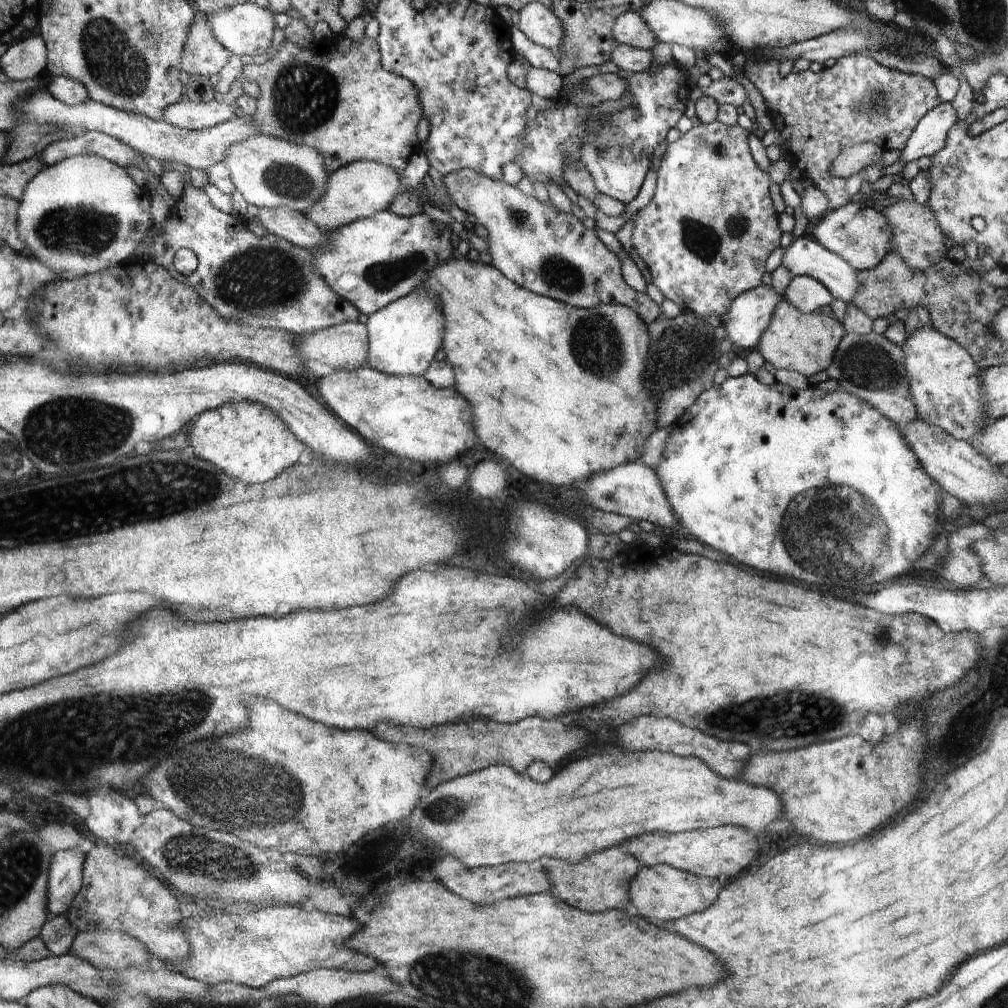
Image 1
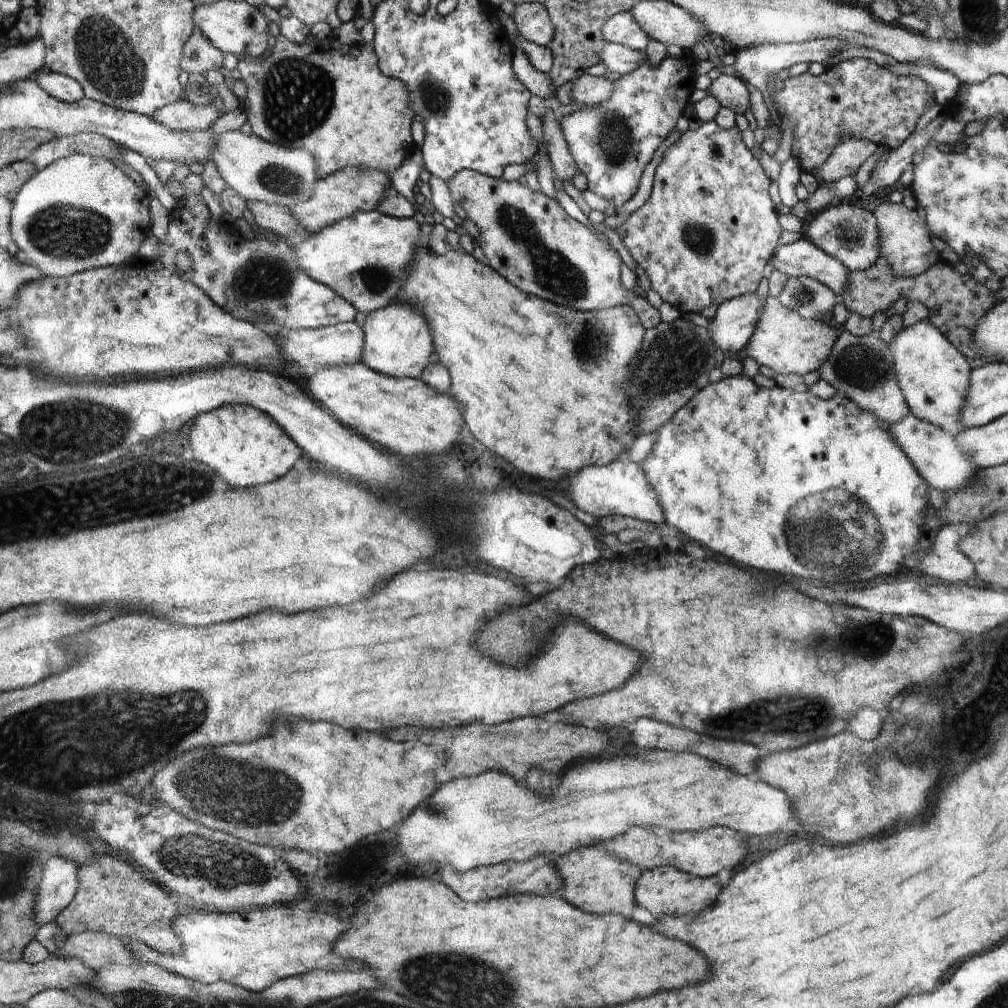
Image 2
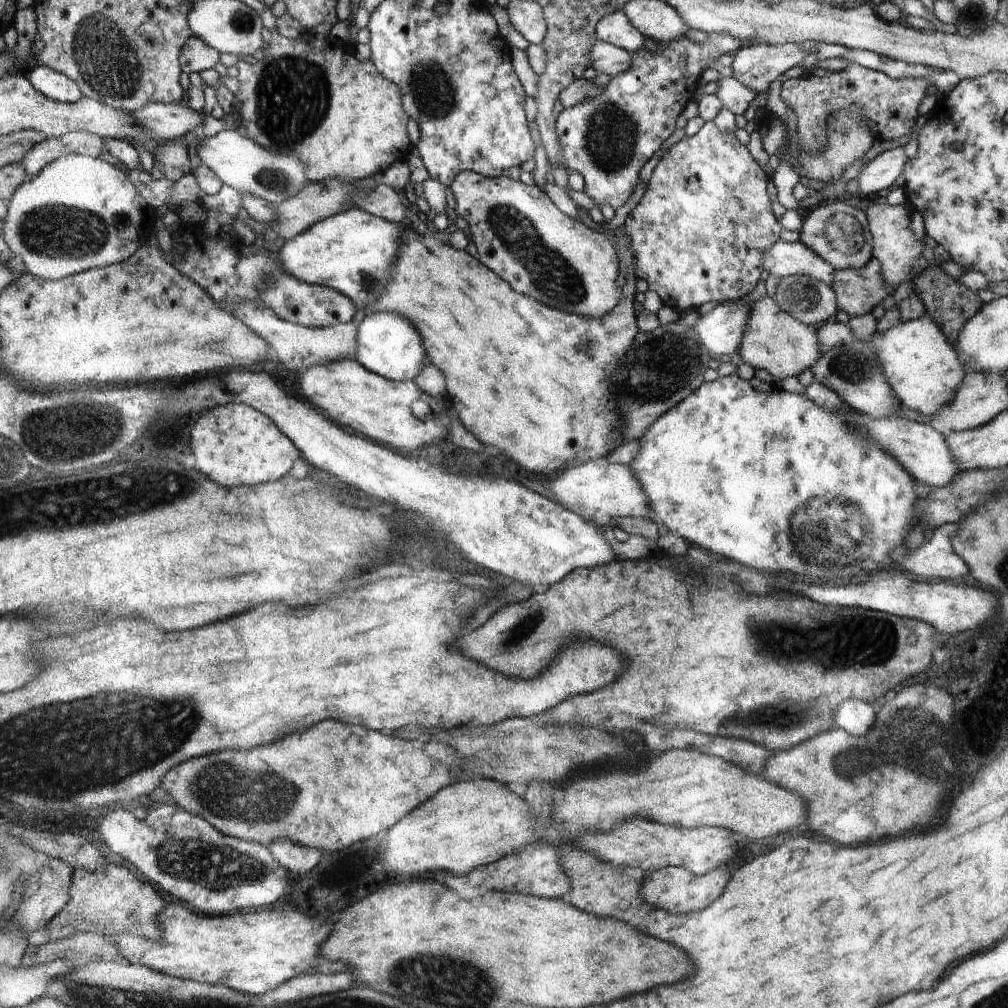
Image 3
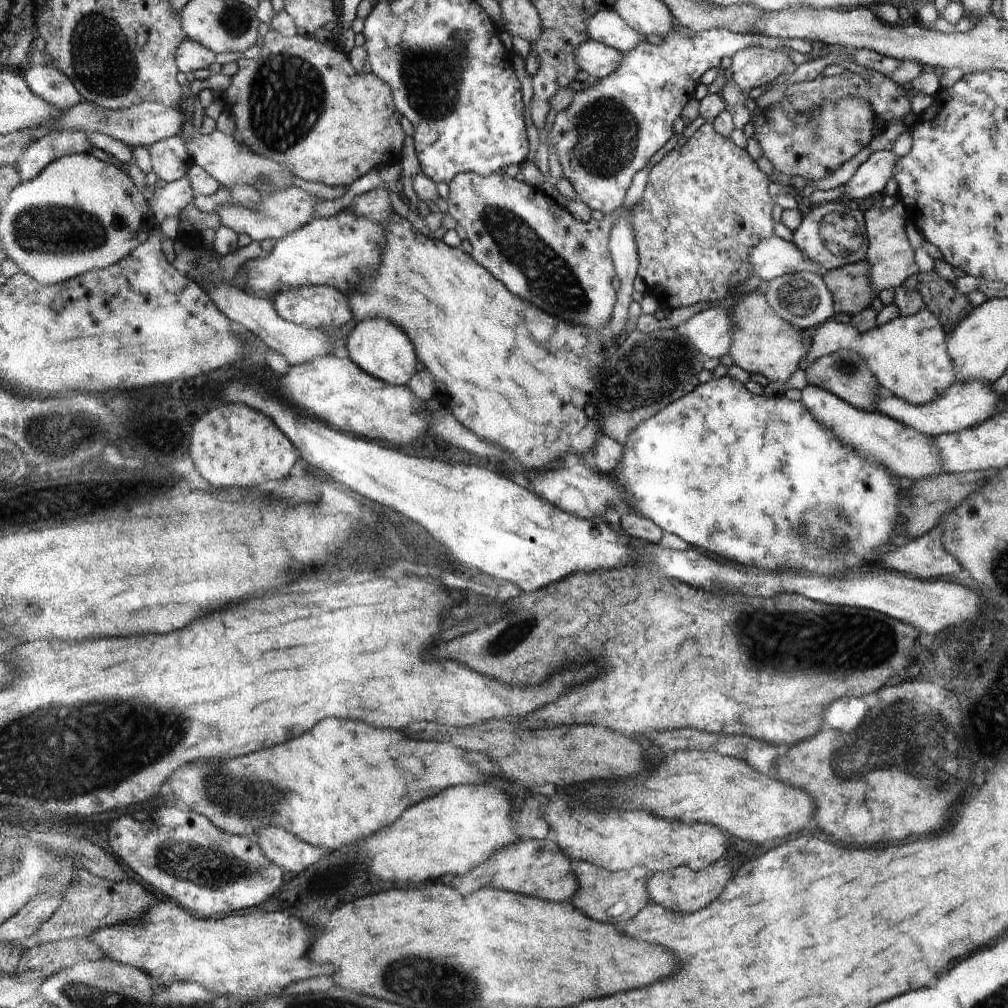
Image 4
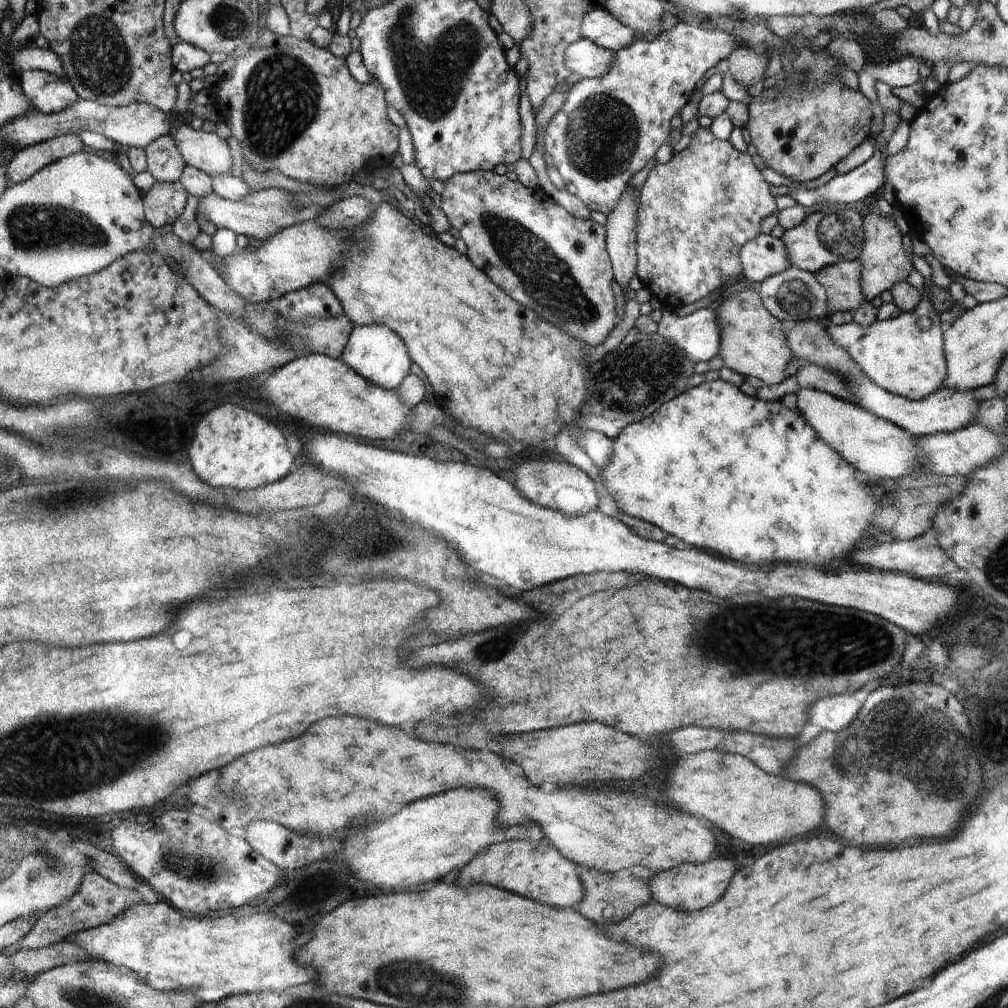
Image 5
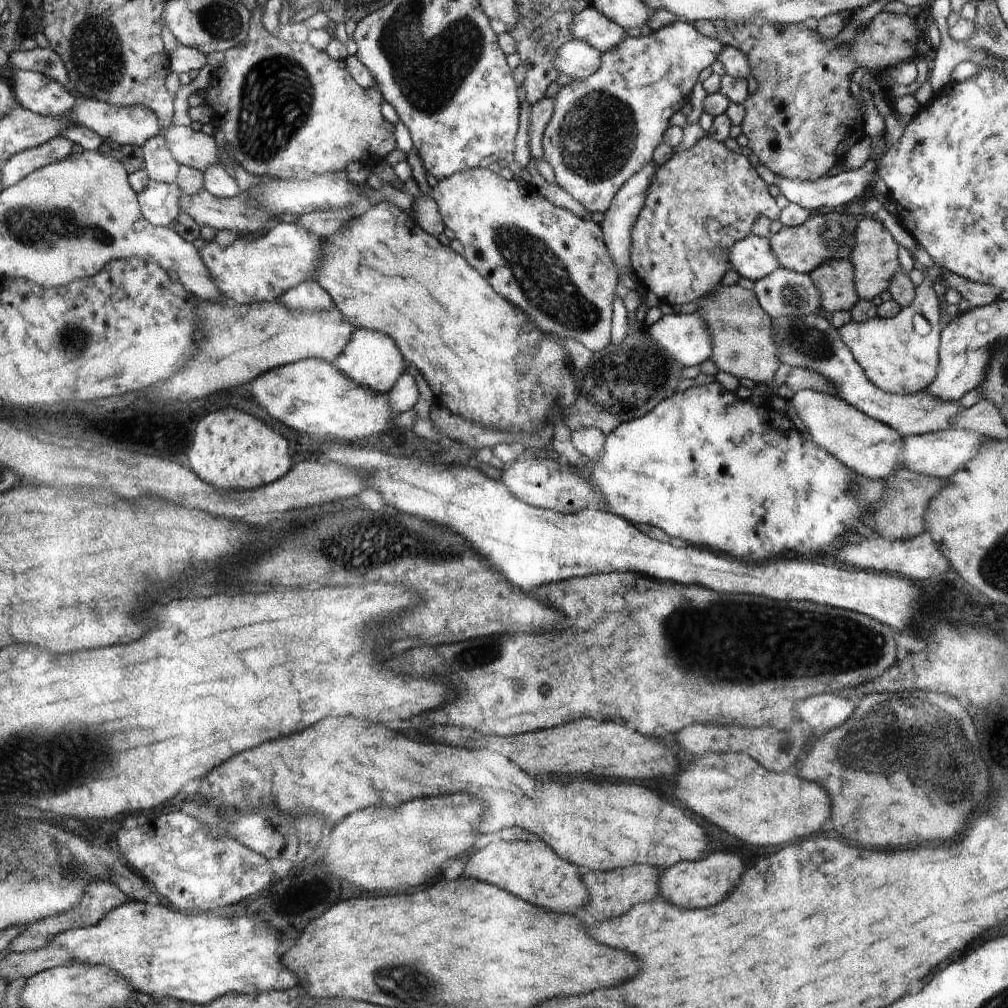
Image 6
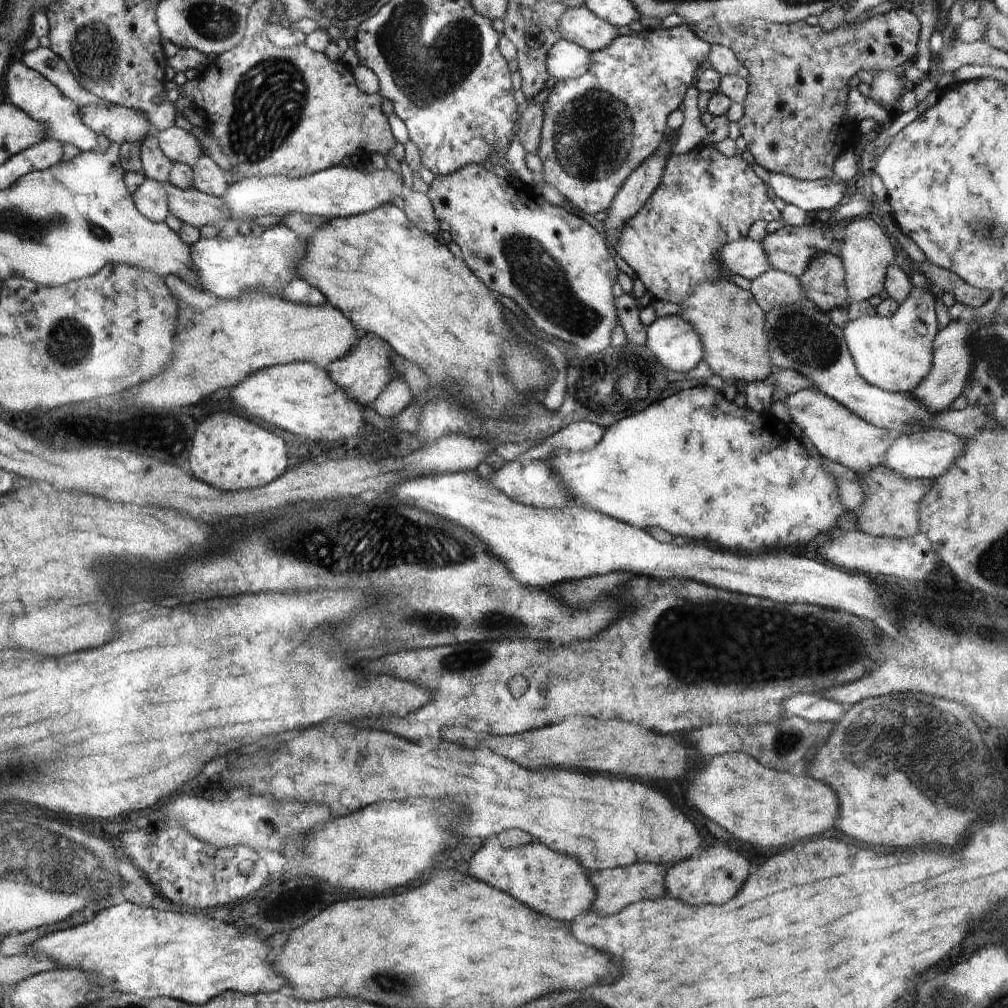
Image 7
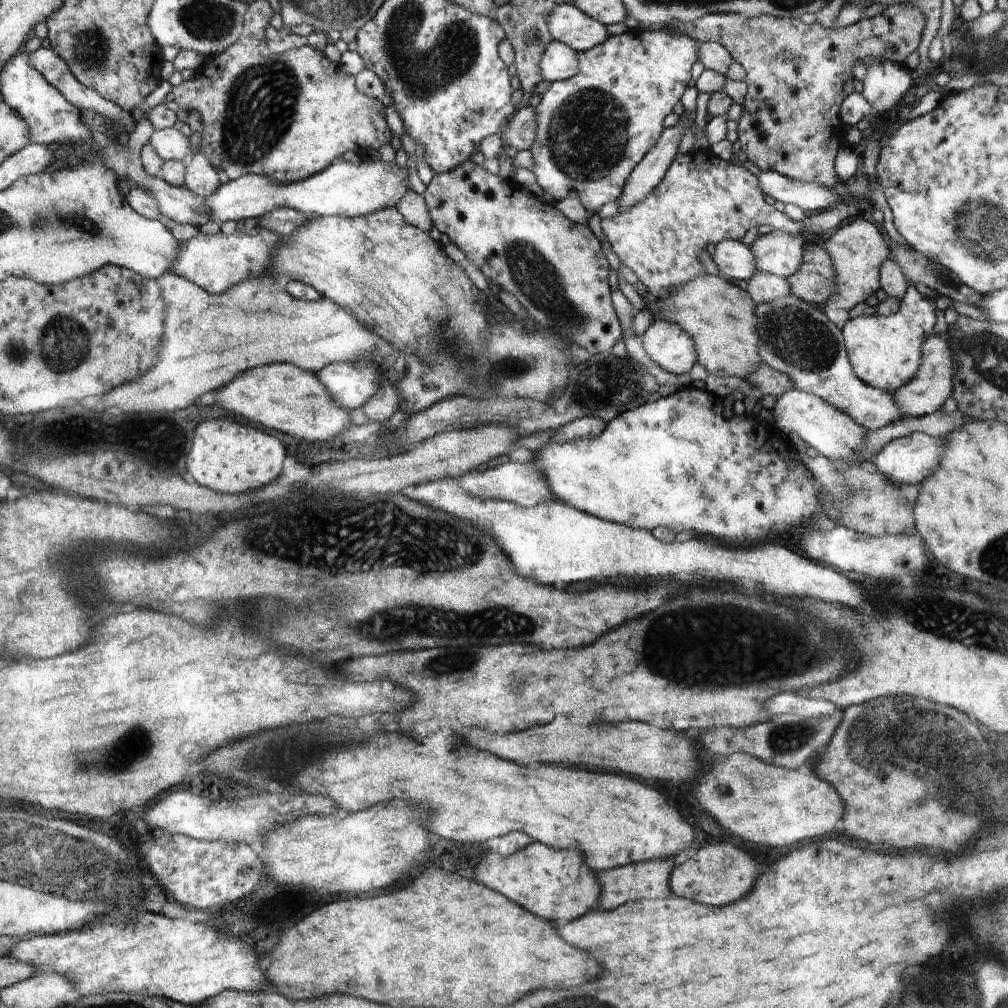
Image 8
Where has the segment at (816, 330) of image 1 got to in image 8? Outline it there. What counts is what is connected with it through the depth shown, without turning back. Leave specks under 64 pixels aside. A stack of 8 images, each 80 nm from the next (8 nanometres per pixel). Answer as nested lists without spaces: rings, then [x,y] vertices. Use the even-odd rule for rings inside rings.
[[[701,275],[682,285],[667,299],[659,302],[662,311],[660,319],[678,323],[694,338],[698,362],[709,374],[717,376],[752,377],[763,360],[759,353],[758,322],[755,302],[748,291],[743,291],[719,276]]]

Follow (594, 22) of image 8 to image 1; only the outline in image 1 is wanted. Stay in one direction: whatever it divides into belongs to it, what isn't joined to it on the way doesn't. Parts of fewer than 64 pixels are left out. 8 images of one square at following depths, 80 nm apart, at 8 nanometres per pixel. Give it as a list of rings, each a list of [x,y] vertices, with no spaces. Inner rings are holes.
[[[638,11],[621,14],[613,26],[613,37],[620,45],[652,50],[658,43],[657,35]]]

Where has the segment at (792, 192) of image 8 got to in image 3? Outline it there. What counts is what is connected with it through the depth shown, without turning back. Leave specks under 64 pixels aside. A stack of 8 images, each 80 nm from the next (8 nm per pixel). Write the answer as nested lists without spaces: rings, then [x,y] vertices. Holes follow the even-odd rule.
[[[895,147],[877,155],[859,172],[860,193],[872,194],[886,188],[892,189],[896,178],[903,174],[908,159],[904,147]]]

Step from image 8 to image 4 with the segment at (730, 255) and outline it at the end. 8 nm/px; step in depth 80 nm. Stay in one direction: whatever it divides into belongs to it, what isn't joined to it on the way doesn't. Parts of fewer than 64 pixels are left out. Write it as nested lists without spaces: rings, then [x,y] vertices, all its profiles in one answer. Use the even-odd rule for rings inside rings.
[[[770,237],[750,252],[753,274],[769,280],[795,272],[811,272],[823,277],[828,270],[809,259],[792,241]]]

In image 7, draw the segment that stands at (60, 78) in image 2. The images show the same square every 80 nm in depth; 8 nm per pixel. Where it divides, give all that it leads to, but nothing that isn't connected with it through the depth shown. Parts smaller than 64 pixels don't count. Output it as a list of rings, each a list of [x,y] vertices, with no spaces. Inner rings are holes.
[[[17,61],[12,62],[7,76],[7,101],[21,108],[38,122],[45,123],[46,130],[49,131],[46,138],[59,140],[63,144],[74,144],[82,151],[94,149],[98,134],[80,120],[78,105],[64,96],[47,78]]]

